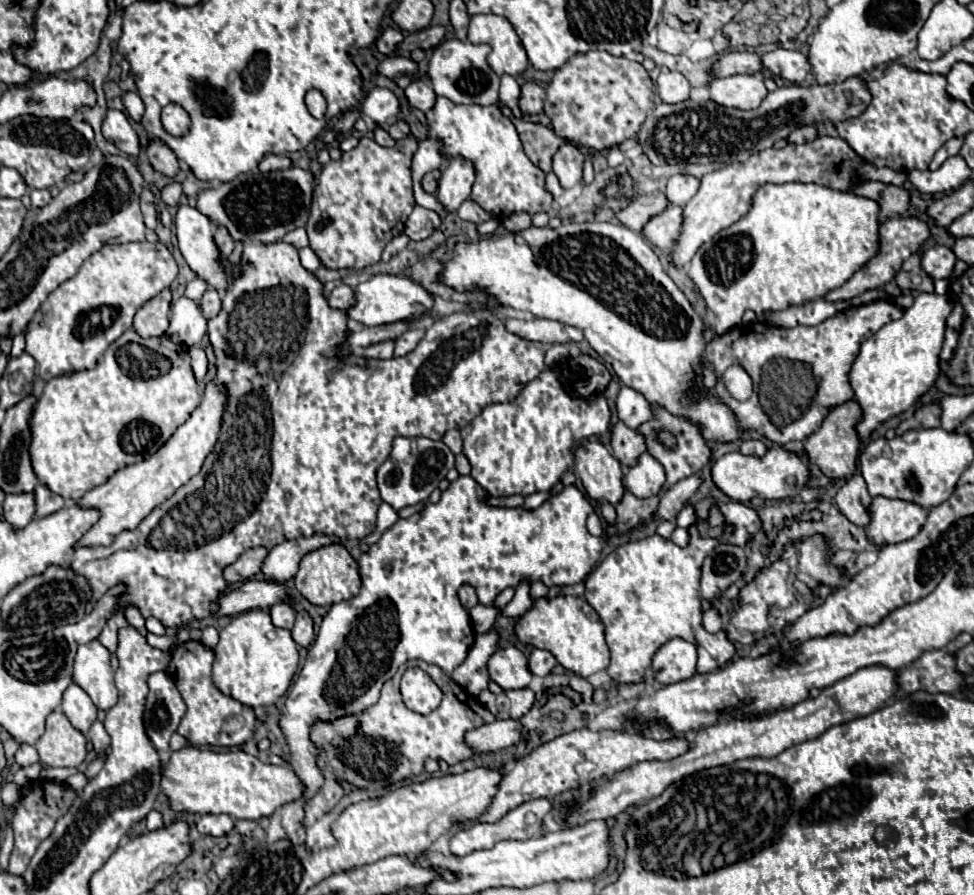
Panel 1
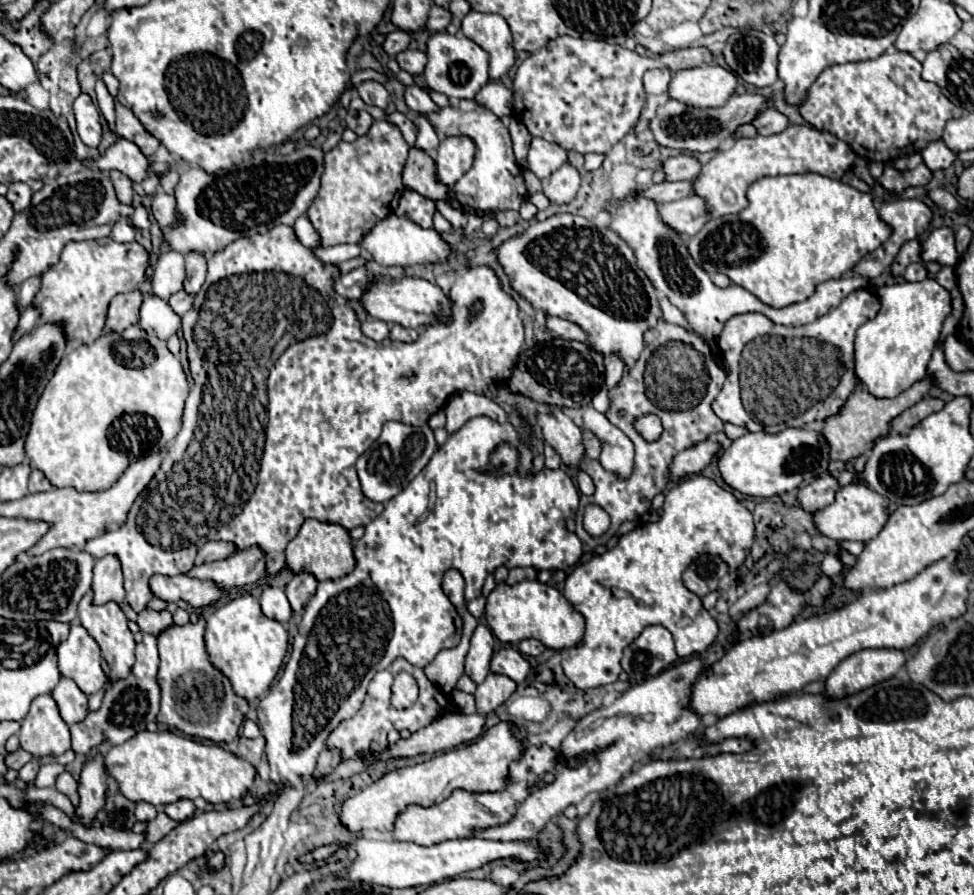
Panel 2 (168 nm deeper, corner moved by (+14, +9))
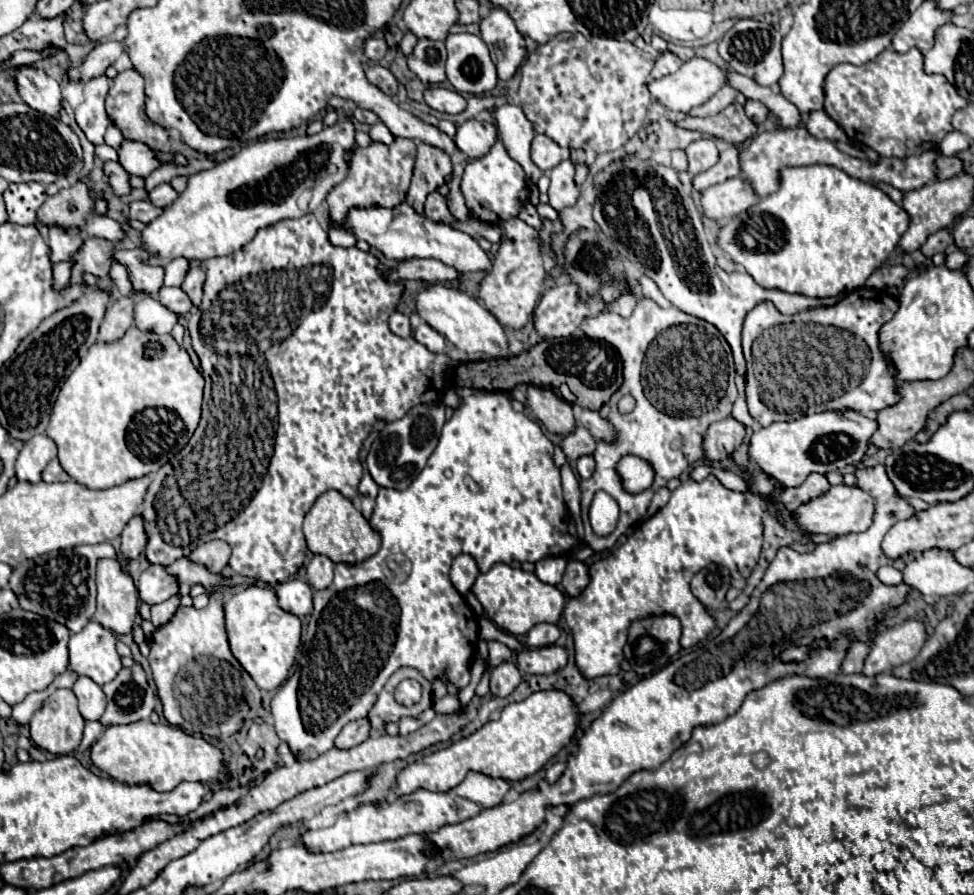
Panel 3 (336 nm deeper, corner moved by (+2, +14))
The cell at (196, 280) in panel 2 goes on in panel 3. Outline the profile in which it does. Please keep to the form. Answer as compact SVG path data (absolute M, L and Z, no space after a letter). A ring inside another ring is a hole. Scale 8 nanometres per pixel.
M194 264L186 276L186 280L182 282L182 288L184 292L192 298L192 302L196 306L200 306L200 300L202 300L202 288L204 288L204 280L206 280L206 272L200 264Z

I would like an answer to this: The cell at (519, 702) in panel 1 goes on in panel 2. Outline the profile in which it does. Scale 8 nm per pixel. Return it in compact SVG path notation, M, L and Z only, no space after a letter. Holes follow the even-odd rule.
M490 673L484 683L478 685L476 689L476 709L478 713L486 715L490 711L494 711L496 707L500 707L512 693L516 691L516 683L510 677L498 675L498 673Z

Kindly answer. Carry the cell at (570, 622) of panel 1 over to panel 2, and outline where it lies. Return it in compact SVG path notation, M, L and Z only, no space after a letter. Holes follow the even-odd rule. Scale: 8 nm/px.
M504 581L496 583L486 597L484 617L492 633L502 643L520 643L522 639L534 637L556 651L576 645L584 631L584 617L572 609L558 589L540 581L520 581L516 585L508 585Z

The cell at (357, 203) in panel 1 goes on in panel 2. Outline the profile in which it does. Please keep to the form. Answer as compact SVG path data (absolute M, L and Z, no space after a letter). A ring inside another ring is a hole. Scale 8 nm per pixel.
M374 121L374 141L362 135L354 143L340 141L326 153L322 185L306 213L322 237L322 247L358 243L372 225L392 213L392 205L398 203L398 175L402 175L408 149L396 125Z

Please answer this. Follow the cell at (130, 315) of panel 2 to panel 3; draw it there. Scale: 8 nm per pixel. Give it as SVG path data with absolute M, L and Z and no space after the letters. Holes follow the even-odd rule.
M116 296L106 310L104 322L100 324L100 338L104 342L114 342L126 334L134 324L134 300L130 296Z

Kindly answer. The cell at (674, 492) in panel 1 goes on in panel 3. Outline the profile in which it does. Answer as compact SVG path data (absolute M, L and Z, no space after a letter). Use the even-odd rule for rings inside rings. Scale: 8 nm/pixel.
M732 416L714 422L710 424L702 442L704 458L710 462L722 462L742 444L742 440L744 440L744 426L736 422Z

